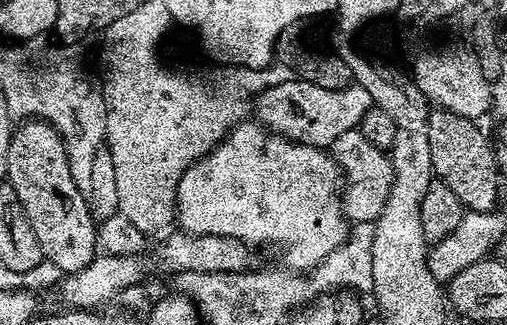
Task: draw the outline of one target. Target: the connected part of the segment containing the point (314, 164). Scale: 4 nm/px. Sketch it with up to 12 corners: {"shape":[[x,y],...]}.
{"shape":[[241,121],[184,172],[179,228],[308,270],[350,222],[331,152]]}

